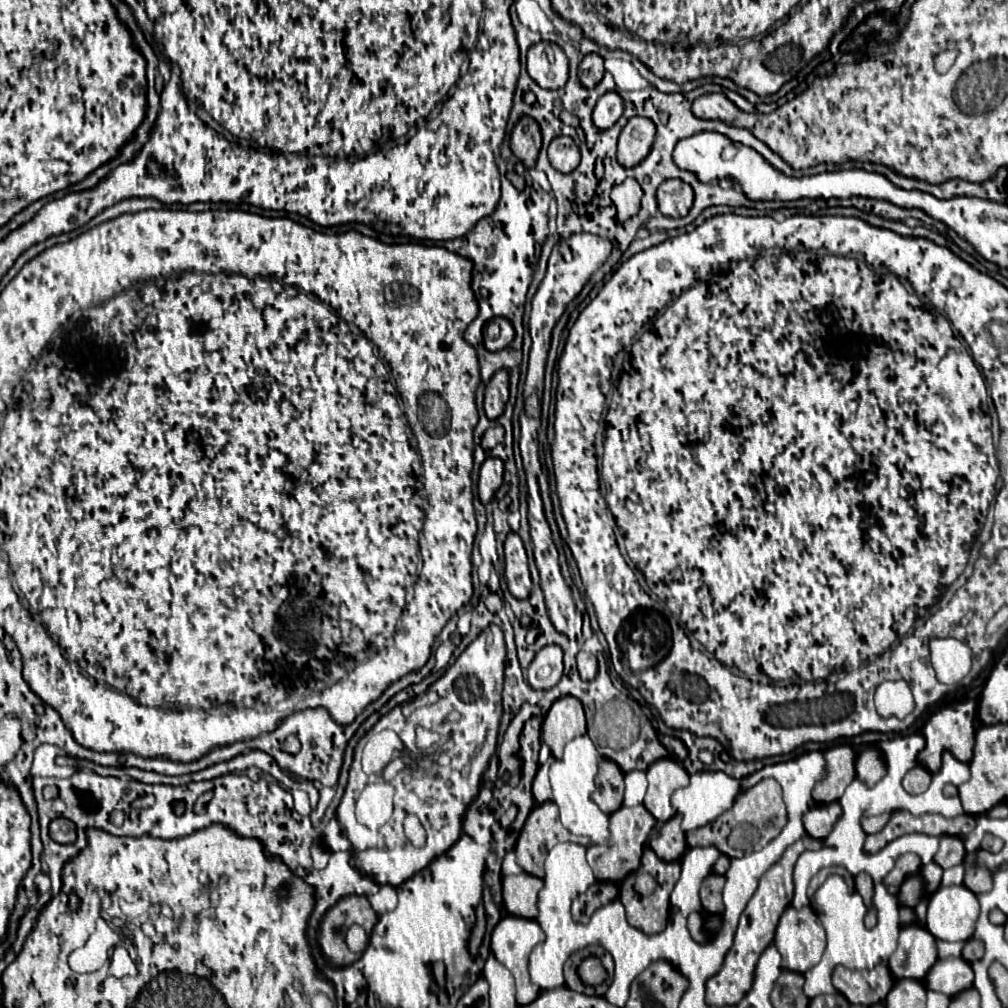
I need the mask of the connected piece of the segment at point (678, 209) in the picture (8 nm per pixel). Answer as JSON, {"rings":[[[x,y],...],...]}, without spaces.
{"rings":[[[667,179],[657,189],[659,211],[667,217],[685,217],[693,205],[693,189],[681,179]]]}

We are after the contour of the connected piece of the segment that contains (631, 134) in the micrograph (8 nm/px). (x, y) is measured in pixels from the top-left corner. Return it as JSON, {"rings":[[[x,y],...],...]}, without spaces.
{"rings":[[[631,117],[619,135],[617,159],[623,167],[637,167],[651,151],[655,125],[645,117]]]}

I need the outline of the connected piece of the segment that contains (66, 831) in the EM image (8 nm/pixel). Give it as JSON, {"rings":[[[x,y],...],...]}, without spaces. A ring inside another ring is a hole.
{"rings":[[[53,819],[49,823],[49,837],[57,843],[75,843],[75,823],[69,819]]]}

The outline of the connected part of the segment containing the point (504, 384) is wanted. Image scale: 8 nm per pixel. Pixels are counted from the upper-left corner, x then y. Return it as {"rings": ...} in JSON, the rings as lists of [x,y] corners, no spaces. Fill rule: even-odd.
{"rings":[[[501,369],[501,373],[495,373],[485,389],[485,415],[489,419],[497,419],[503,415],[505,403],[509,399],[509,373]]]}

